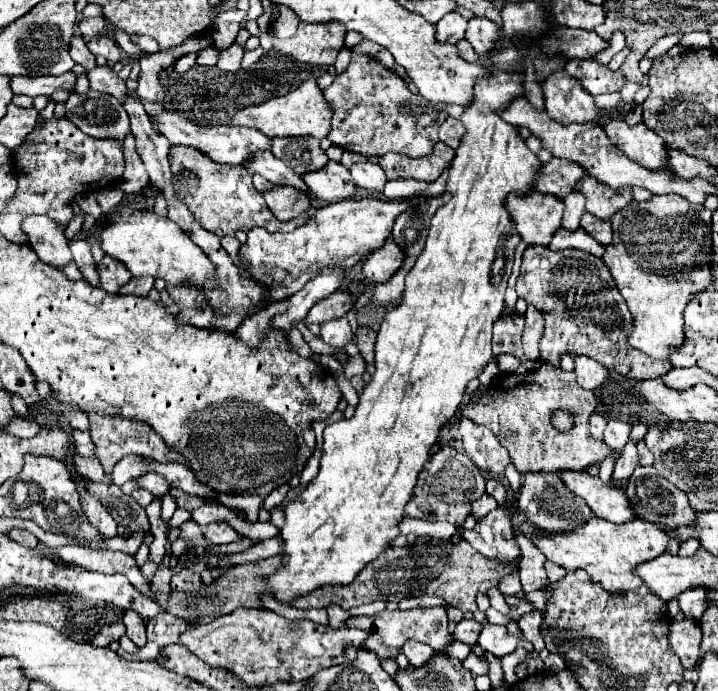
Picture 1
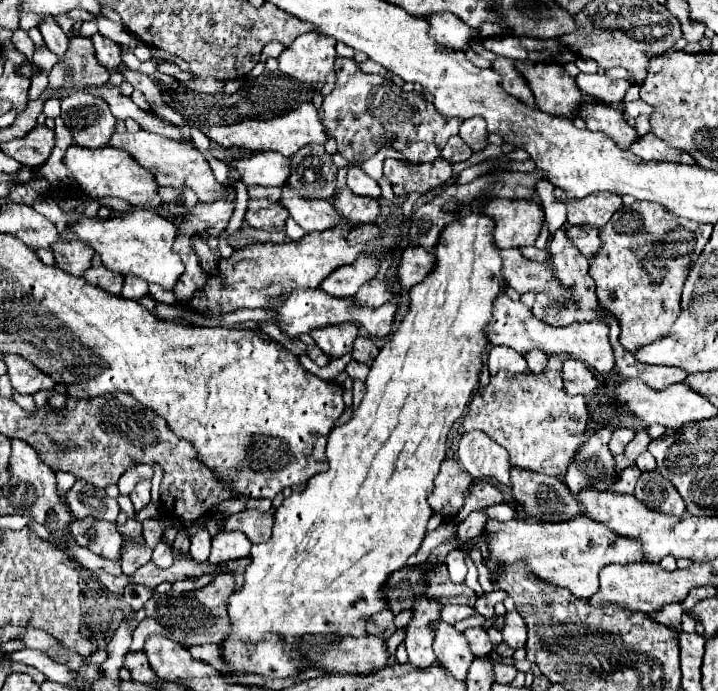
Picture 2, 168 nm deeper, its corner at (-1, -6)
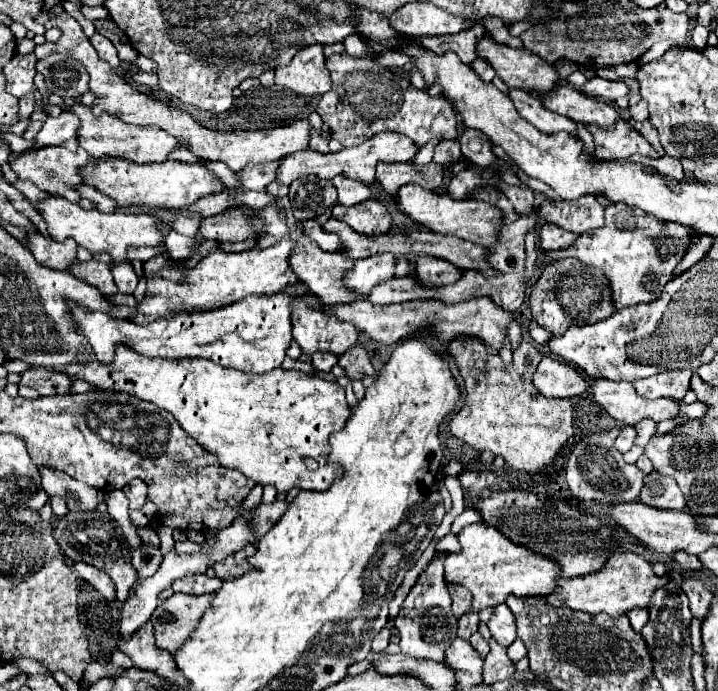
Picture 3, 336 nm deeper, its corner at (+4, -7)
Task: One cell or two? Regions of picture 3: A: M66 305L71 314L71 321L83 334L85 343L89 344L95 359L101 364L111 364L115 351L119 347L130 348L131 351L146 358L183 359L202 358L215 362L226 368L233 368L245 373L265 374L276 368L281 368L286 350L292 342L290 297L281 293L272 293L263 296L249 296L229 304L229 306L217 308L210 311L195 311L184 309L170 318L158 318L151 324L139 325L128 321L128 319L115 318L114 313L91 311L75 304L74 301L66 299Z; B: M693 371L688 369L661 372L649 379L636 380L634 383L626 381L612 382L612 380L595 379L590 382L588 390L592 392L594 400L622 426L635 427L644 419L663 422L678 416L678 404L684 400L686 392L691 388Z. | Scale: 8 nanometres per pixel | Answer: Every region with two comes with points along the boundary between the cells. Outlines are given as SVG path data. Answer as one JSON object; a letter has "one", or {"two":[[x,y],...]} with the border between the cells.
{"A":"one","B":{"two":[[633,383],[634,389],[642,396],[650,399],[657,397],[671,398],[679,402]]}}

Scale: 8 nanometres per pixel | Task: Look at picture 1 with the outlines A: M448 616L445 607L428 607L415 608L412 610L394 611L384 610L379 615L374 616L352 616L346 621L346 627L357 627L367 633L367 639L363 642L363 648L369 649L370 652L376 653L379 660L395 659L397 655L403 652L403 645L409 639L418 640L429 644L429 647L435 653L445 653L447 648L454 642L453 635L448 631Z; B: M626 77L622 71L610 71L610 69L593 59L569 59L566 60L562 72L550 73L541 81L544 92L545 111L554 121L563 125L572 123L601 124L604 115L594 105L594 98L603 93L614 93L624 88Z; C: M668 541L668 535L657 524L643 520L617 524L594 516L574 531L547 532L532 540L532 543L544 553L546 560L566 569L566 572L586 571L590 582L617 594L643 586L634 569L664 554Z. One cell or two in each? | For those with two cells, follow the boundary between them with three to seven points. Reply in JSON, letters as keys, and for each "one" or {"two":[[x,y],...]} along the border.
{"A":"one","B":{"two":[[562,70],[569,73],[594,97]]},"C":"one"}

